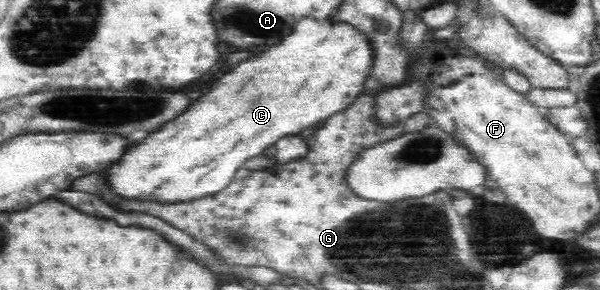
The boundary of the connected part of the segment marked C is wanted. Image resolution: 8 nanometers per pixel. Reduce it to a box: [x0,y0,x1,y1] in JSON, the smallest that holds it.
[110,17,376,202]

